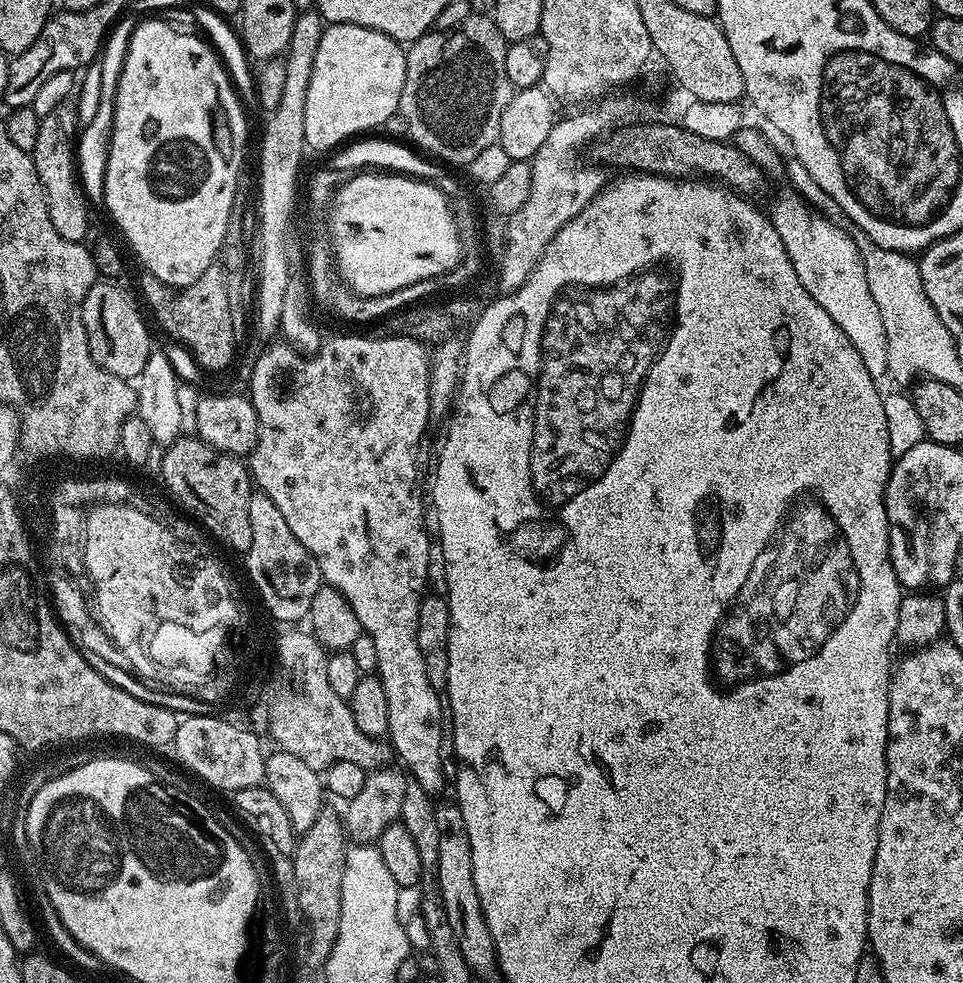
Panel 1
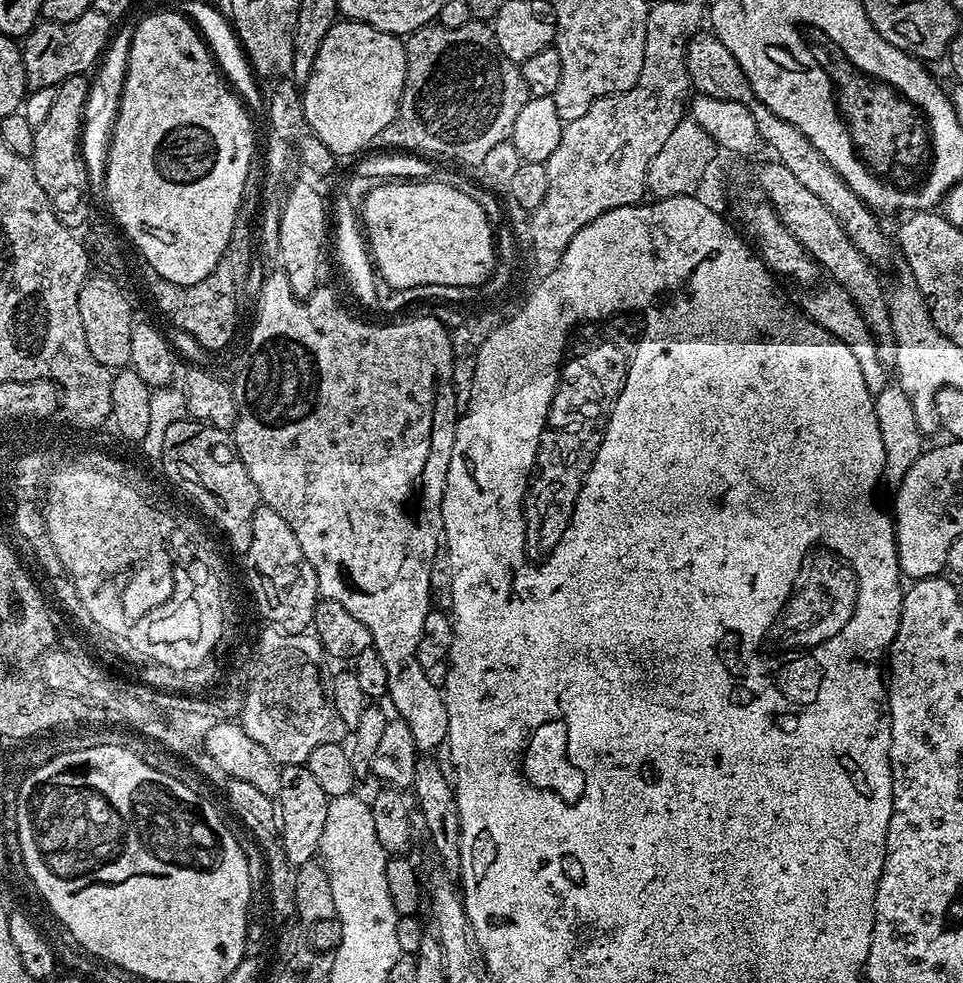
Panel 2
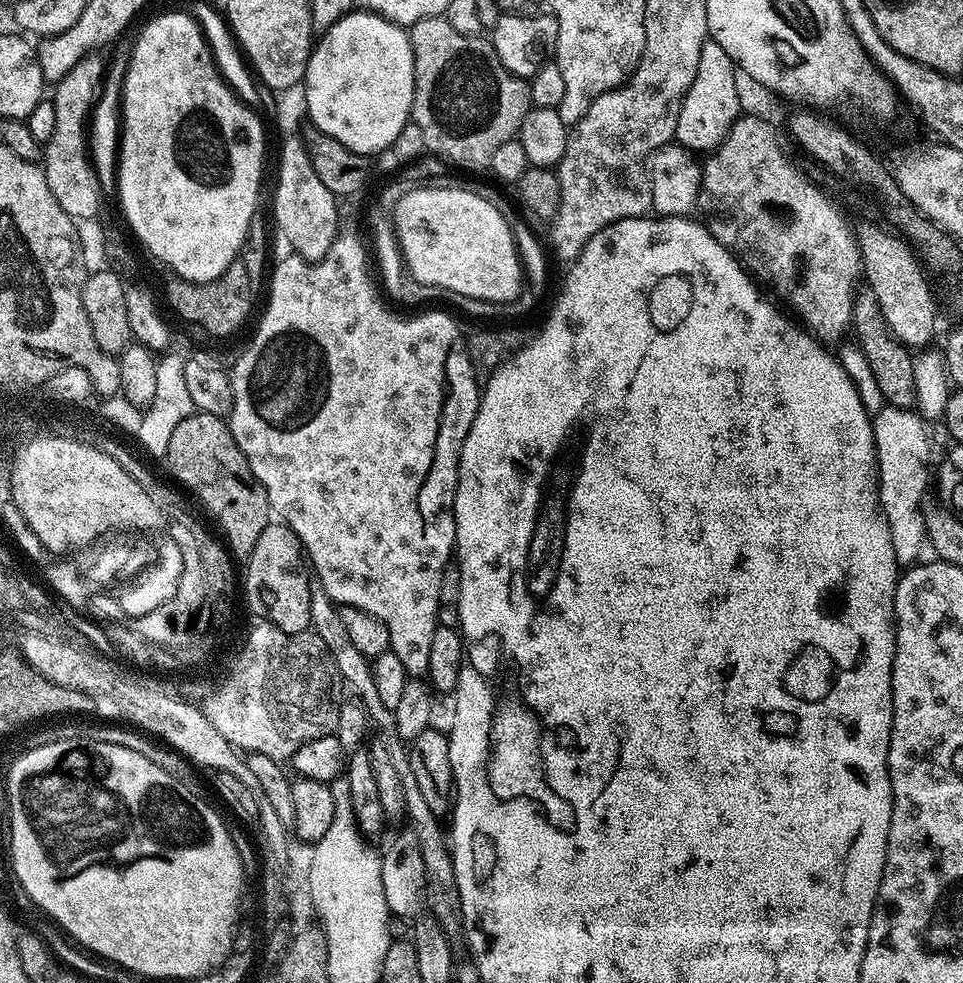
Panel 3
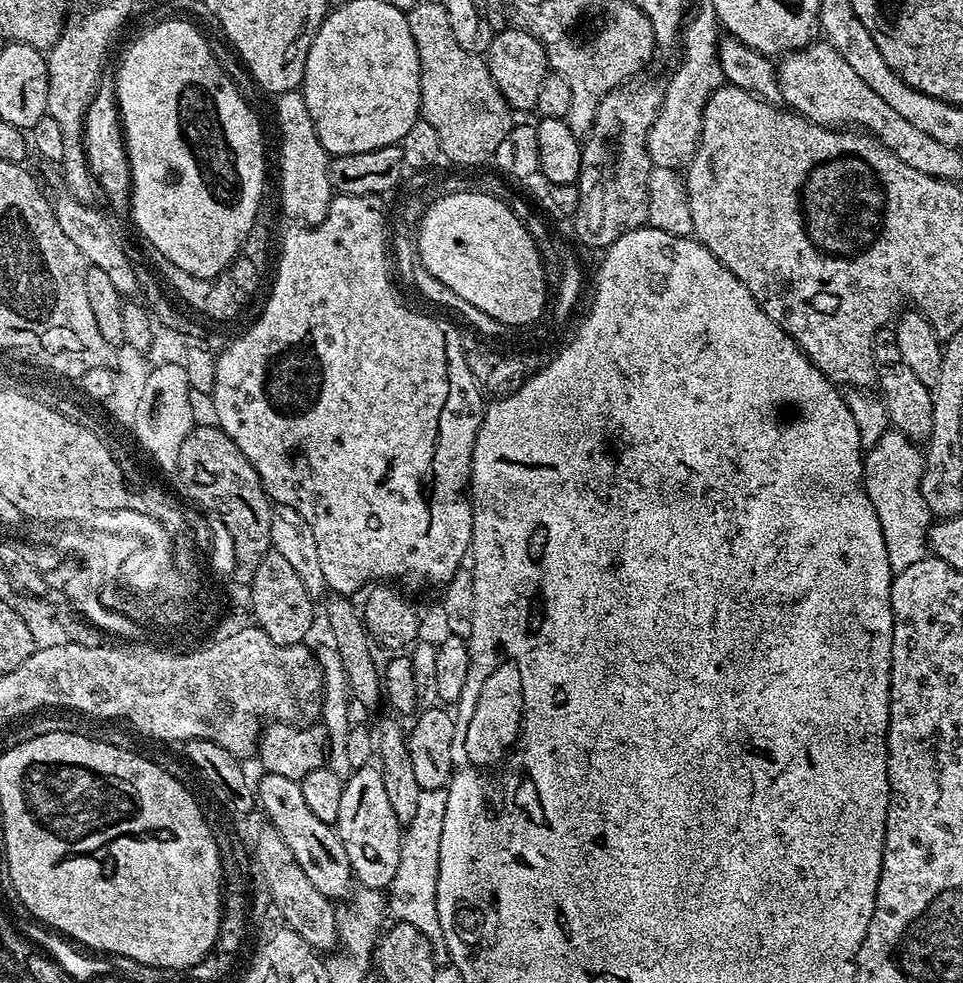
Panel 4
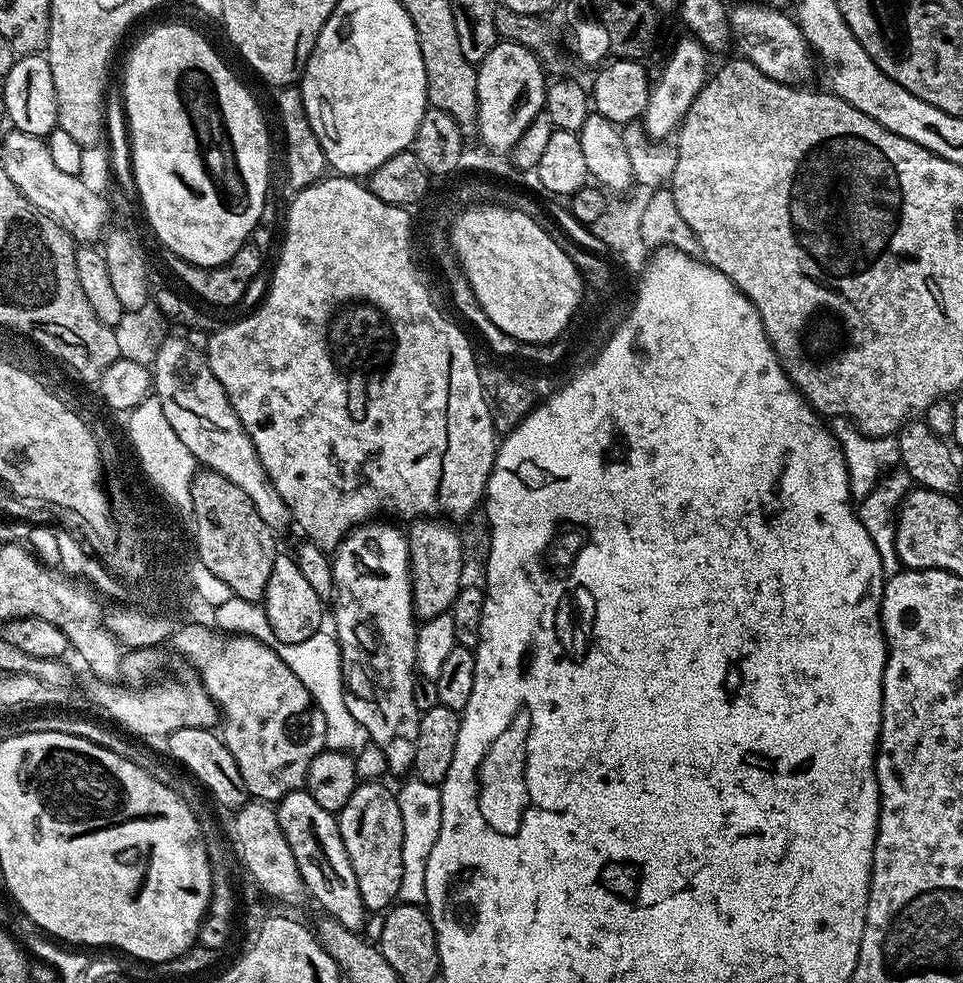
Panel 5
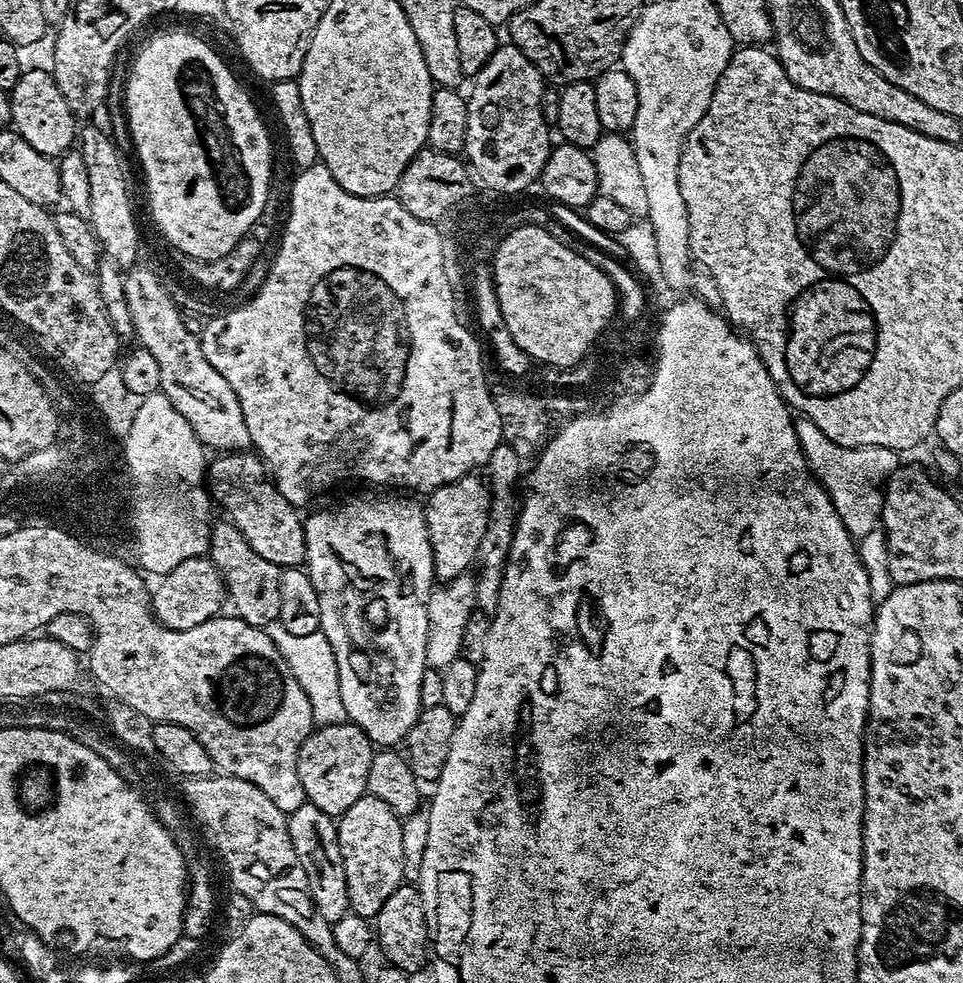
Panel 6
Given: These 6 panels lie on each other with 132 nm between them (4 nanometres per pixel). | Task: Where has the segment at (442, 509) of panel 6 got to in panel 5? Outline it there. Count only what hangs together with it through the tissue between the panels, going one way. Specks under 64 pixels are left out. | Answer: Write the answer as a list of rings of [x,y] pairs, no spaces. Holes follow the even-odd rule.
[[[416,518],[406,528],[408,561],[412,563],[412,606],[421,621],[451,613],[454,598],[458,598],[464,580],[464,544],[453,525],[444,518]]]

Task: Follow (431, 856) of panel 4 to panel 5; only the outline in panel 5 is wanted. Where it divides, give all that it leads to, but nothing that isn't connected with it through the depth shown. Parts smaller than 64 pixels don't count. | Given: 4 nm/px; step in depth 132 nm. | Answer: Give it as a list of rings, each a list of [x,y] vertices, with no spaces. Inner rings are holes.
[[[415,778],[405,779],[397,789],[398,808],[402,811],[402,879],[397,901],[403,904],[423,905],[425,900],[426,864],[430,851],[437,842],[438,830],[441,829],[442,802],[437,785],[422,782]]]

